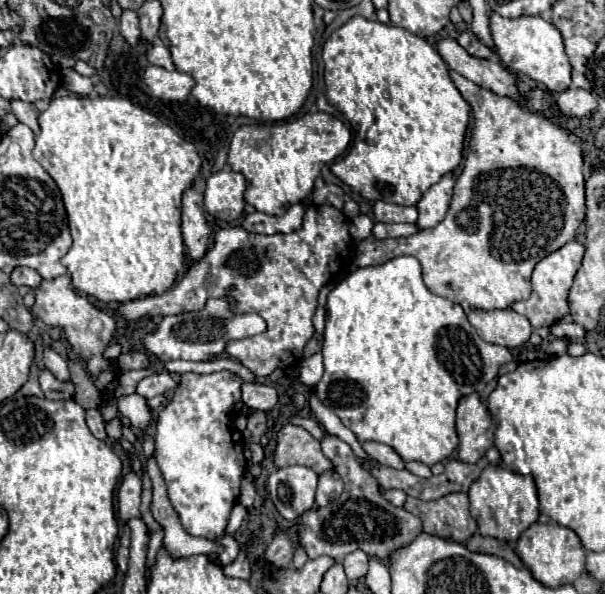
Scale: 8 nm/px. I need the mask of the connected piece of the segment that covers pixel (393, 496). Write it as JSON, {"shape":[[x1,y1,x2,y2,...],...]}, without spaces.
{"shape":[[380,489,380,493,386,501,390,501,396,507,402,507,404,501,406,501,406,493,400,493,398,489]]}

